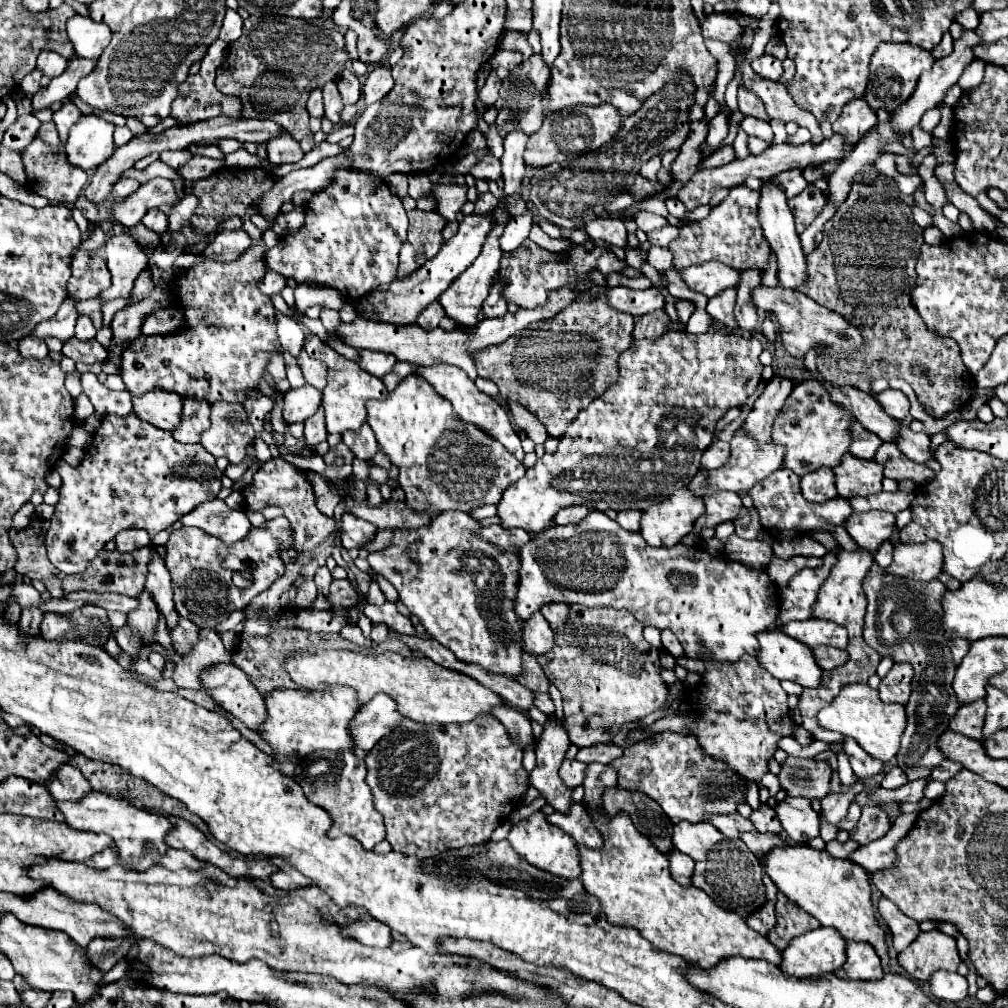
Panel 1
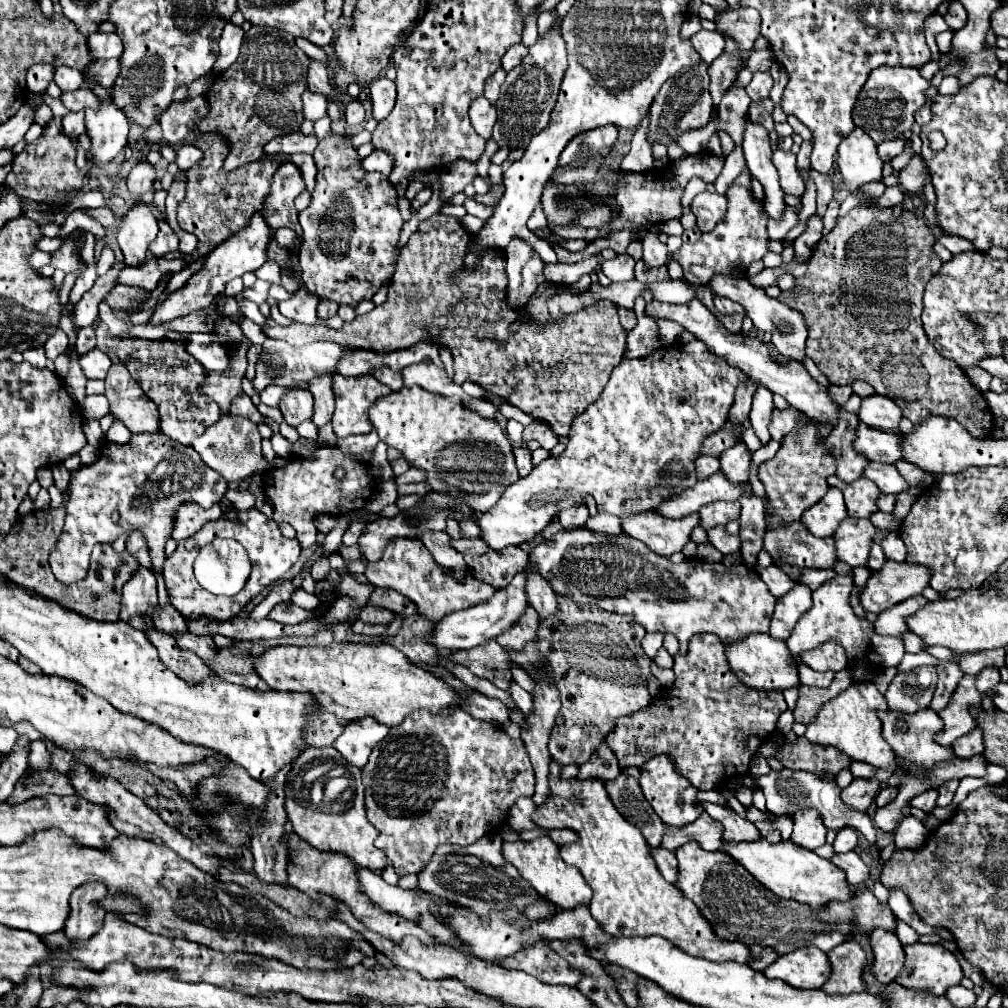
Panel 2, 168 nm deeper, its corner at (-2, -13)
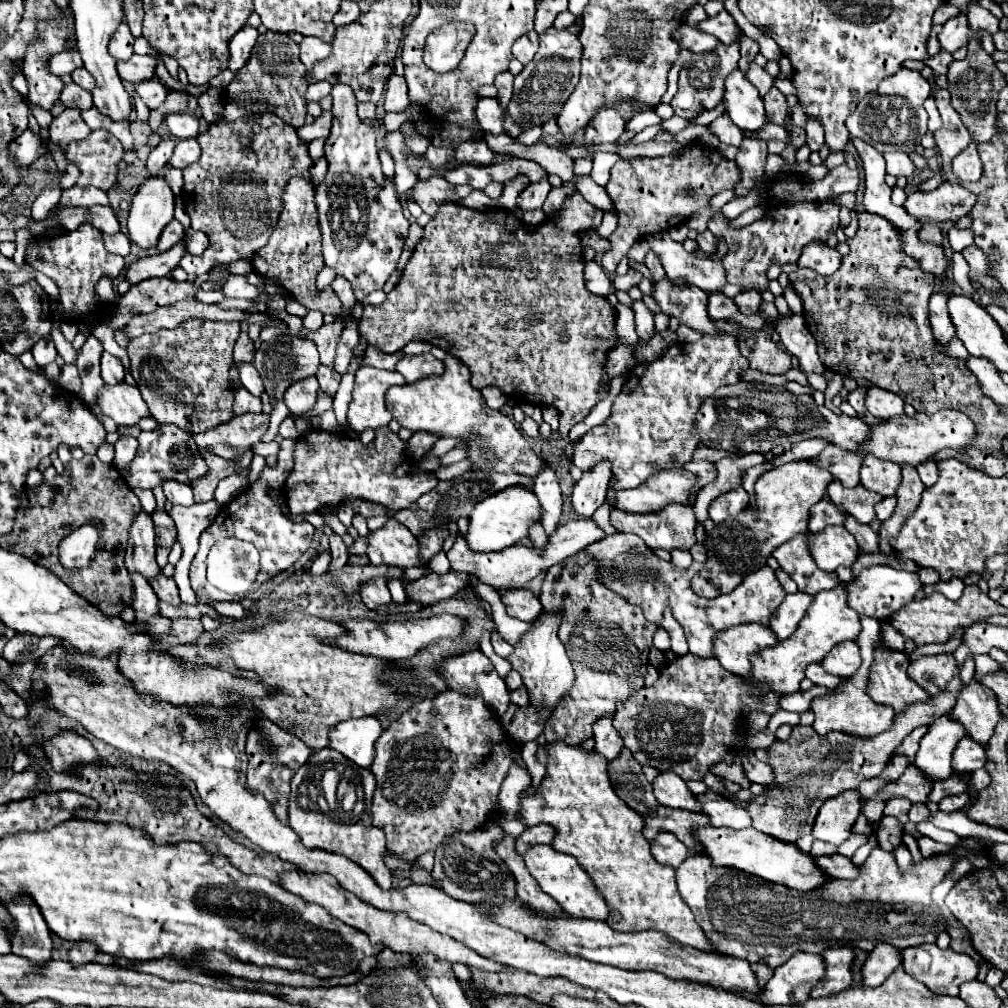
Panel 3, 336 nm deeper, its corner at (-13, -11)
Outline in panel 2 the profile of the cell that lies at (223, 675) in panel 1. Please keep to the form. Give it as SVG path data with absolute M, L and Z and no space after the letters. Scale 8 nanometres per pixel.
M154 628L146 630L146 636L156 646L164 666L168 666L172 672L176 672L188 684L200 682L200 678L204 678L204 674L216 676L196 654L192 654L190 650L180 650L174 636L164 634L164 632L156 632Z

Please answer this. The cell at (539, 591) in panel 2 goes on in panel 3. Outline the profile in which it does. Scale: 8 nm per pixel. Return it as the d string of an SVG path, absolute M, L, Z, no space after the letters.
M541 524L531 526L531 530L529 530L529 538L531 538L531 542L533 542L533 548L537 548L537 550L547 548L547 540L549 540L549 536L547 536L547 532L543 530Z

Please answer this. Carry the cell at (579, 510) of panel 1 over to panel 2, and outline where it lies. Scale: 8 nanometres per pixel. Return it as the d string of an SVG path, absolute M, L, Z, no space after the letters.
M580 504L580 506L568 508L568 510L560 510L558 518L564 528L580 528L588 520L588 508L584 504Z

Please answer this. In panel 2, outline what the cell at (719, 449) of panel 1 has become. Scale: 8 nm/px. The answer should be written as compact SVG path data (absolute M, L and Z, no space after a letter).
M698 456L696 458L696 478L698 480L704 480L704 478L716 474L718 470L720 470L718 458L712 458L712 456Z

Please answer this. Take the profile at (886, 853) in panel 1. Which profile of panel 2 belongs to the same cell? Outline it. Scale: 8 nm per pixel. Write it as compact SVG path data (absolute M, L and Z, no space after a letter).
M854 850L846 854L834 854L832 864L836 864L846 874L846 880L852 886L860 886L868 878L868 868Z

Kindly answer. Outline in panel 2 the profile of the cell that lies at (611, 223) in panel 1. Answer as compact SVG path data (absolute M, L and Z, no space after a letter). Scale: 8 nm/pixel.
M620 254L614 260L604 260L602 272L610 278L610 282L626 282L634 278L634 266L636 262L628 254Z

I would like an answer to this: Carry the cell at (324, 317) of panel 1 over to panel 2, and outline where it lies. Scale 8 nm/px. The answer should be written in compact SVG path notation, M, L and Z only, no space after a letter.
M322 300L322 302L318 304L318 316L320 316L320 318L330 318L330 316L334 316L336 312L338 312L338 304L332 302L332 300Z

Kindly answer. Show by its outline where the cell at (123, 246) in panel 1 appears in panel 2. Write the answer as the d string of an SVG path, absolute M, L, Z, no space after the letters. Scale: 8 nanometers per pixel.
M134 204L120 220L118 226L118 244L124 252L124 264L126 266L140 266L146 260L146 252L148 252L148 244L156 238L158 234L158 218L152 214L152 210L144 204Z

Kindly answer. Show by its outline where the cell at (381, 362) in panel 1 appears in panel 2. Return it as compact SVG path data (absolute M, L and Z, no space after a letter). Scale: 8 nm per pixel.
M352 350L344 354L336 366L336 372L342 376L360 376L368 374L374 366L364 358L364 350Z

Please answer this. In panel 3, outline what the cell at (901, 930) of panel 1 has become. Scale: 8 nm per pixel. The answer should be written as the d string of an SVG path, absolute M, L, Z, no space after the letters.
M877 944L865 966L863 966L863 984L865 986L879 986L887 980L887 976L891 976L891 972L903 962L903 956L899 952L899 948L891 946L891 944Z

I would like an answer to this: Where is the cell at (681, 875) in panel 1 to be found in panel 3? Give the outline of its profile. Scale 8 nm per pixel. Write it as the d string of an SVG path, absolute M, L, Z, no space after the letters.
M661 832L653 842L651 842L651 854L659 864L679 868L679 864L689 856L689 850L683 842L675 840L673 834Z

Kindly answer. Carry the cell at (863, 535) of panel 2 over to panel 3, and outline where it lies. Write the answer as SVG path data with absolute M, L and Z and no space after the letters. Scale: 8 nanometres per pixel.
M827 526L821 534L811 534L809 542L811 556L827 572L839 566L853 566L859 554L859 544L845 526Z

